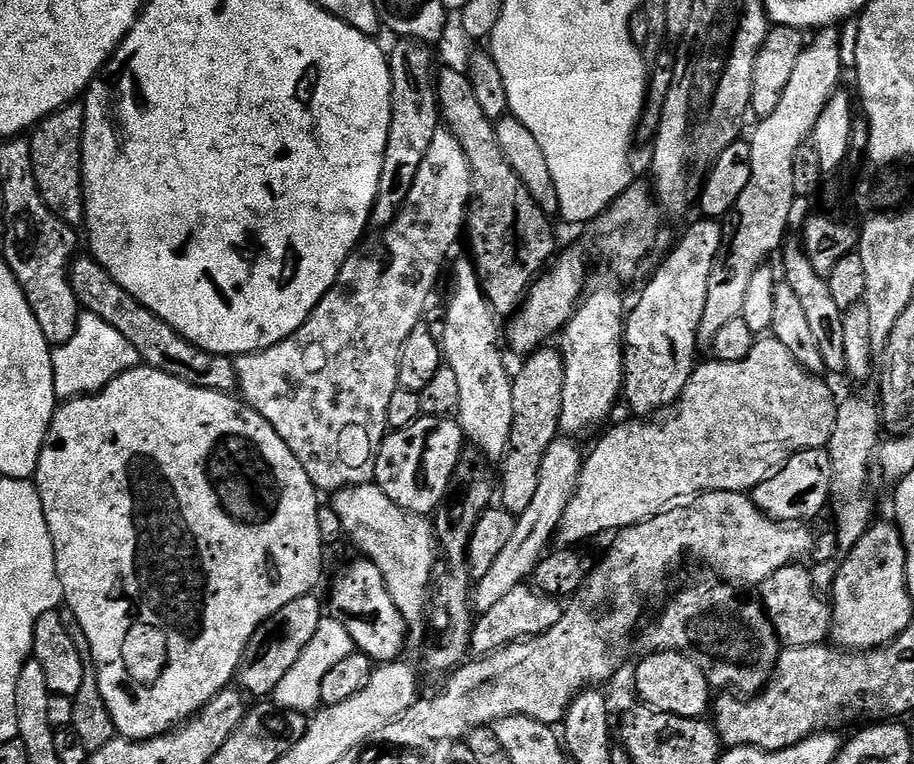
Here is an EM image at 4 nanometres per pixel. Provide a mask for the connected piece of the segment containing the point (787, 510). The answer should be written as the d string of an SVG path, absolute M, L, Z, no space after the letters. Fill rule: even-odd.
M811 448L805 452L797 452L784 463L782 468L776 469L771 476L762 481L750 493L753 504L762 515L789 526L797 522L808 522L820 511L825 511L830 500L830 483L832 471L830 458L824 448Z

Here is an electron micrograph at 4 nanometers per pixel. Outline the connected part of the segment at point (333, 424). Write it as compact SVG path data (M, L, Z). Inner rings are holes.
M444 132L437 133L432 139L432 148L426 150L426 158L422 158L422 166L418 166L418 174L410 186L410 194L406 194L406 202L401 206L400 213L392 219L387 228L383 229L384 248L368 248L365 252L357 251L349 256L348 261L340 268L340 278L336 287L331 288L321 298L318 306L310 314L310 318L306 318L306 322L298 326L298 330L290 334L290 338L278 342L273 348L235 357L236 382L243 403L253 412L258 413L278 434L278 438L282 438L282 442L286 442L286 446L292 451L294 458L298 458L298 462L304 467L310 482L317 490L324 491L325 488L328 494L335 494L342 488L353 488L355 484L367 484L373 479L374 440L372 444L372 435L375 434L376 427L381 427L386 410L390 406L390 398L398 390L397 366L400 365L400 350L408 335L421 323L420 315L423 314L424 307L427 306L428 299L432 296L432 287L436 284L440 267L443 266L444 259L447 258L448 251L451 250L458 236L460 226L465 225L466 213L469 211L468 195L472 196L473 192L474 181L471 169L459 141L457 139L455 141Z

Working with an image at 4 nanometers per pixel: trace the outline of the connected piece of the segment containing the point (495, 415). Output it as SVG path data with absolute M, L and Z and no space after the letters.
M466 260L454 266L454 284L440 333L443 363L454 374L456 411L465 441L488 456L503 457L512 429L512 381L491 335L495 317L485 298L480 276Z

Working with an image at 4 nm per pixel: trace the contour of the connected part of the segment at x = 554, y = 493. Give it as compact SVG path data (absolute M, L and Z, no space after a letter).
M557 438L546 450L540 467L538 490L534 490L534 499L517 519L514 534L510 534L510 542L506 542L502 554L498 554L494 566L490 566L490 570L486 570L483 578L475 581L470 600L477 613L490 610L490 606L494 606L503 595L521 587L531 577L536 563L545 555L546 549L549 547L549 545L547 546L548 539L551 536L553 539L560 520L564 517L564 511L570 502L572 492L576 488L576 480L580 476L582 452L579 452L572 444L575 443L571 439Z

